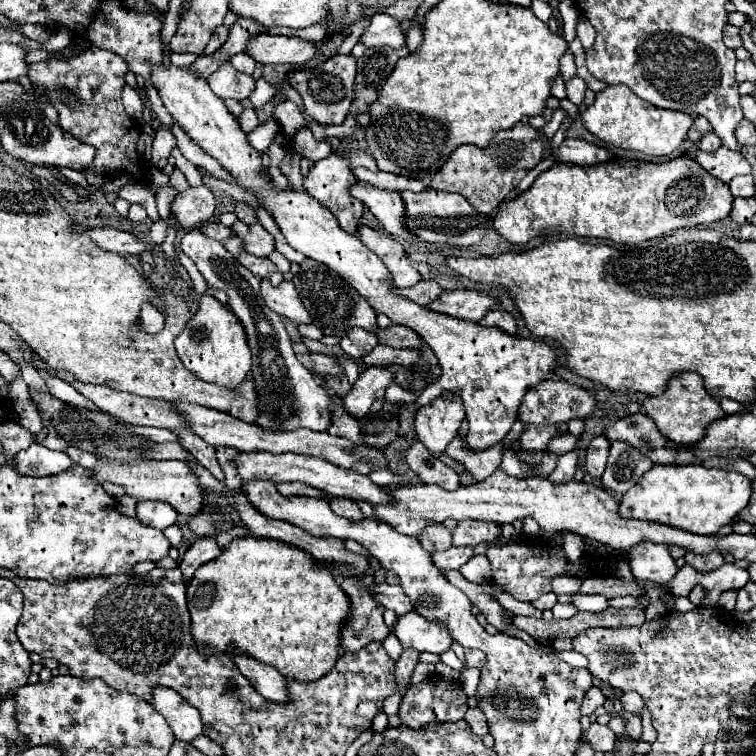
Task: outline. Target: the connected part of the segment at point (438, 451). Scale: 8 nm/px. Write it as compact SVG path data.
M457 394L453 402L445 398L435 398L427 406L419 408L415 416L417 436L425 444L425 448L439 458L449 446L449 442L457 436L463 418L465 418L465 410Z

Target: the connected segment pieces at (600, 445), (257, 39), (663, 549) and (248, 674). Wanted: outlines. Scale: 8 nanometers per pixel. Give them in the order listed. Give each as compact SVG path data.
M595 436L587 448L585 456L585 472L591 478L601 478L609 456L609 442L603 436Z
M259 32L247 42L245 54L259 64L305 64L319 50L319 44L295 36L273 36Z
M639 542L631 546L629 566L637 580L651 580L657 584L665 584L677 574L675 560L667 546L655 542Z
M233 654L237 668L245 674L245 678L253 684L253 688L267 698L269 702L291 702L291 694L287 690L287 680L267 664L259 664L257 660L251 660L251 656L245 654Z

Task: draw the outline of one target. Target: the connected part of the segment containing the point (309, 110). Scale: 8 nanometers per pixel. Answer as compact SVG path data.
M335 54L317 68L287 72L287 84L295 88L303 100L303 112L319 124L341 124L349 112L353 100L353 80L355 80L355 62L351 54Z

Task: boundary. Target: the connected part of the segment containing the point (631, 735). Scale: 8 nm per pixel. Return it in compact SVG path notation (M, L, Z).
M623 712L623 720L625 720L625 736L629 740L641 740L641 718Z

